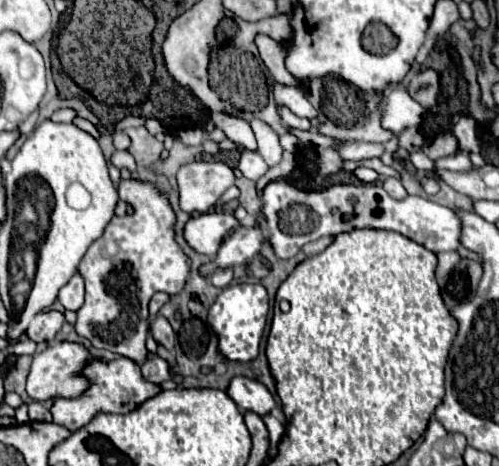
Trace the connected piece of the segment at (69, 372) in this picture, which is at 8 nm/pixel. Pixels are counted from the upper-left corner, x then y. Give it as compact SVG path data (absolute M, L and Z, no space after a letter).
M58 341L54 345L48 345L44 351L34 355L30 373L28 373L28 383L26 383L26 391L34 401L48 401L48 399L76 399L80 395L86 393L90 381L84 375L84 369L88 367L88 363L92 363L94 359L90 357L90 351L82 345L82 343L74 343L74 341Z

